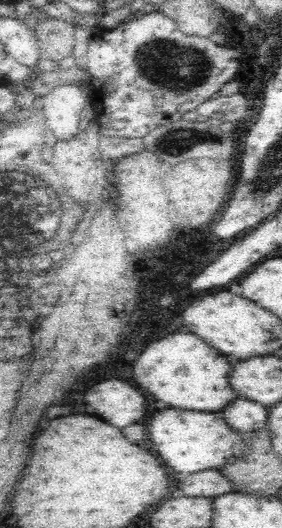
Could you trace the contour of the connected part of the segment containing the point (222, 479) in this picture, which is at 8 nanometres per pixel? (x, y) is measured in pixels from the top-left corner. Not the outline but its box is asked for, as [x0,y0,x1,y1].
[178,469,232,497]

